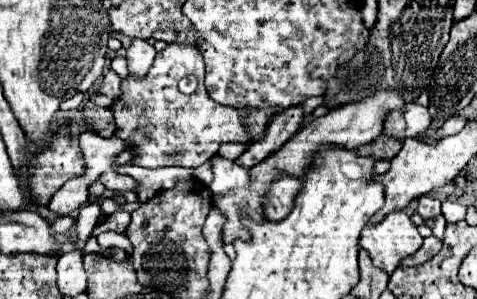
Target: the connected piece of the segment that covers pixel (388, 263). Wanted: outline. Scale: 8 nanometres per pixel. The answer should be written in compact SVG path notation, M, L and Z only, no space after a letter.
M392 211L380 223L368 223L360 235L360 247L368 251L372 263L394 273L400 259L416 253L422 245L422 237L416 225L404 211Z

